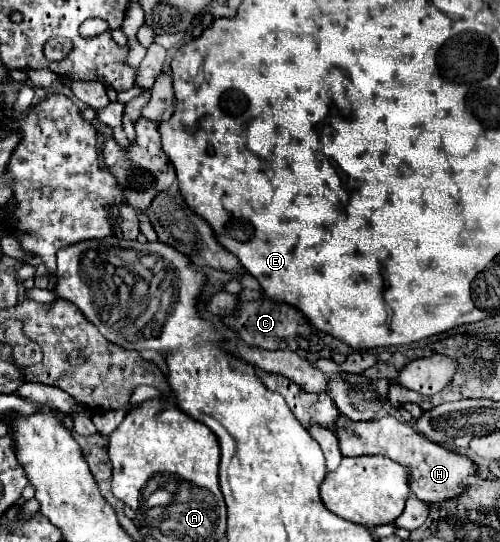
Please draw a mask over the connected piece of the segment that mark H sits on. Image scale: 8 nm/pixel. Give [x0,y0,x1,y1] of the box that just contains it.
[333,415,475,503]

